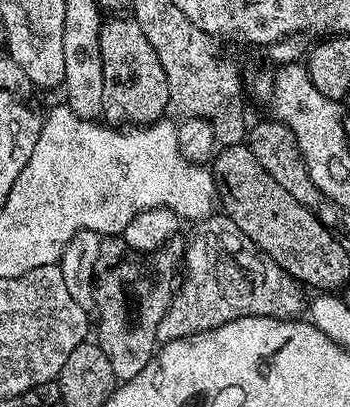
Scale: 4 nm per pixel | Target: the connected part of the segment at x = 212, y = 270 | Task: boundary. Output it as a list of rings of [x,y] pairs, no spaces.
[[[214,213],[196,224],[197,236],[189,243],[185,251],[185,267],[189,272],[185,275],[185,284],[180,284],[179,293],[169,301],[168,309],[163,313],[163,321],[159,321],[157,330],[158,344],[170,343],[195,333],[203,333],[223,325],[227,321],[235,321],[239,317],[275,317],[276,319],[296,319],[302,314],[303,299],[296,279],[292,279],[274,259],[256,247],[224,213]]]

